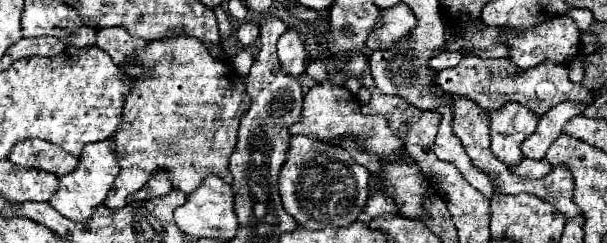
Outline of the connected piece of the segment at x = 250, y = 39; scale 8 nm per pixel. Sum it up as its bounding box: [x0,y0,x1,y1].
[236,21,260,45]

